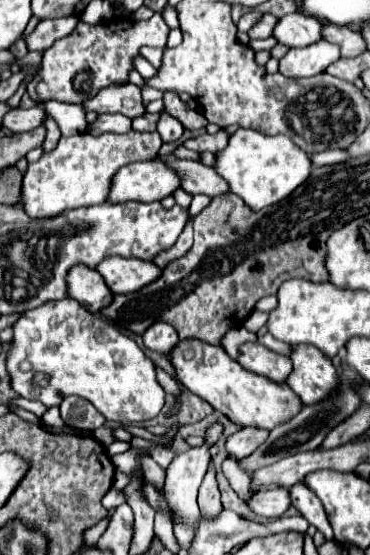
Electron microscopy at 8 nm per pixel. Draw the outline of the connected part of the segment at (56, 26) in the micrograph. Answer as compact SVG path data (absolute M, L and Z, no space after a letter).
M56 17L56 19L40 21L36 29L24 39L28 45L28 51L46 51L56 39L70 35L76 23L78 23L78 17Z

